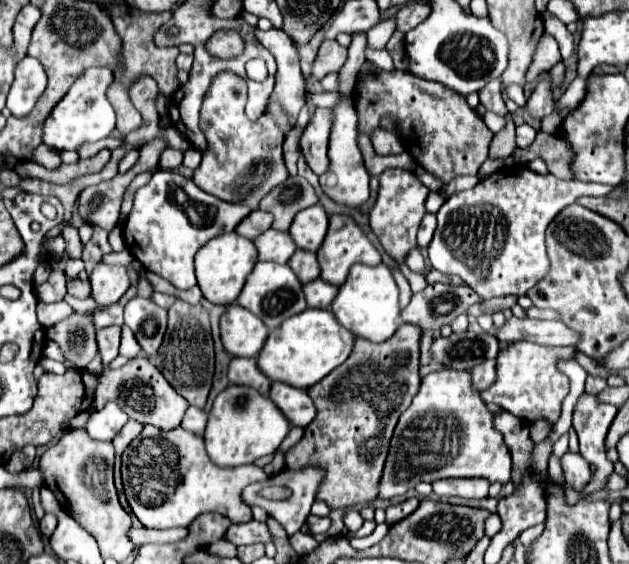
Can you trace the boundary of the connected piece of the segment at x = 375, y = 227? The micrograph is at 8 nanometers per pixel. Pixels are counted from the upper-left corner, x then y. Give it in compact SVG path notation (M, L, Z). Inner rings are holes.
M386 169L382 171L379 179L380 188L378 191L378 199L369 212L369 226L374 235L378 237L380 245L384 247L384 251L398 263L402 263L406 259L406 253L410 253L410 249L414 249L416 245L416 233L420 227L420 221L426 213L424 209L424 201L430 193L428 187L424 187L418 177L406 169Z

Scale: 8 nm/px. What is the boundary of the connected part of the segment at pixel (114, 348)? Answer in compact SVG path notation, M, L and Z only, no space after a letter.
M104 327L98 329L96 333L98 339L98 353L102 357L102 363L108 367L116 357L118 357L118 347L120 347L120 327Z

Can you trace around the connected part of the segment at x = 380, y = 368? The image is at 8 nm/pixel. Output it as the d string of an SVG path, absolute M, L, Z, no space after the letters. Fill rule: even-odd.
M402 323L400 329L384 343L356 339L350 357L338 369L334 369L334 373L330 373L328 377L324 377L322 381L308 389L308 395L312 397L316 407L316 417L304 429L304 437L300 439L300 443L294 445L284 459L286 469L304 469L306 465L318 465L320 469L326 469L326 477L318 487L318 501L324 501L330 509L366 505L378 497L378 481L382 477L392 431L398 423L400 413L412 403L414 395L420 389L418 345L420 345L418 325L406 323Z

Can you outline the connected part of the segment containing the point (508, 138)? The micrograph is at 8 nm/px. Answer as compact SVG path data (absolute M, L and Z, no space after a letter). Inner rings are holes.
M506 115L506 127L494 135L492 143L490 143L490 153L488 157L490 159L500 159L500 161L506 161L512 151L514 151L514 123L512 123L512 117Z

